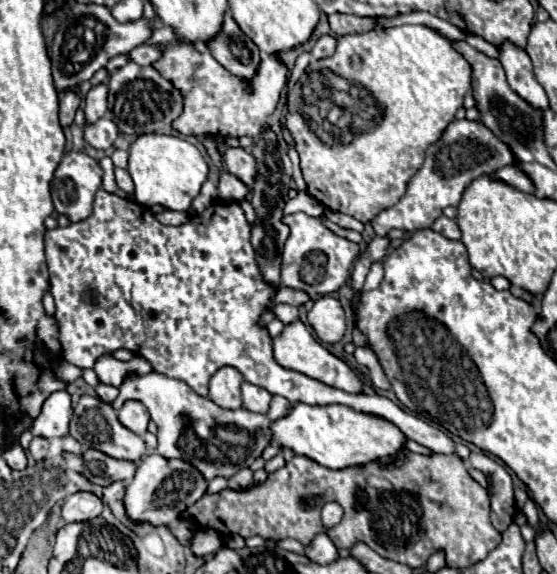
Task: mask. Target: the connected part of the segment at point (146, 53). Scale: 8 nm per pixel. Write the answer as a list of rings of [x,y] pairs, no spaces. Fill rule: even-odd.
[[[138,45],[128,53],[130,61],[134,61],[136,65],[152,65],[154,59],[158,59],[158,55],[160,51],[154,49],[152,45]]]

